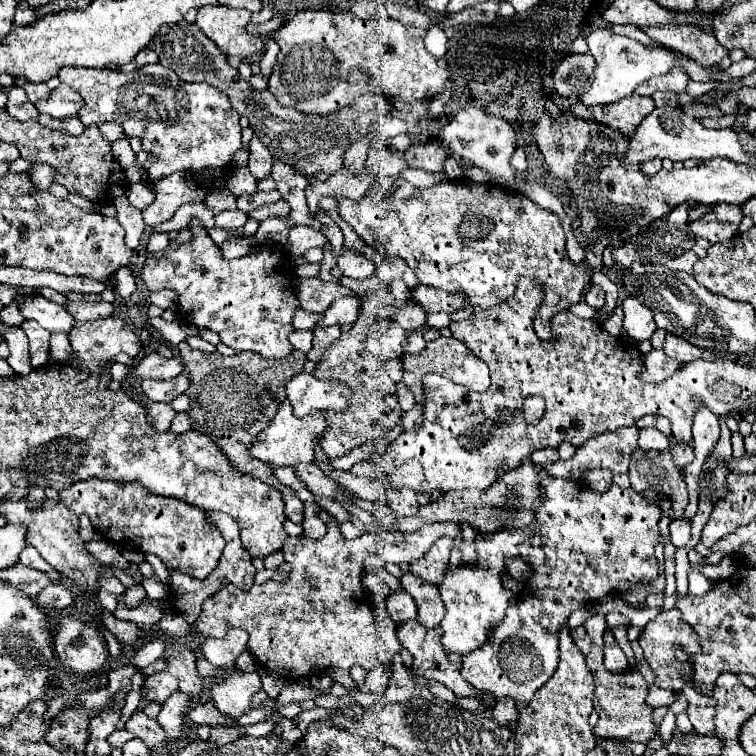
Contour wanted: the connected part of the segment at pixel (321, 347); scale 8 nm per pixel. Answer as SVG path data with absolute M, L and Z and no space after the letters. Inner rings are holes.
M334 325L334 327L322 327L322 329L318 329L318 327L314 327L314 341L312 341L312 349L308 351L308 359L312 359L314 363L318 363L320 359L322 359L322 355L324 355L324 351L328 349L328 345L332 343L332 341L336 341L340 337L340 327L338 325Z

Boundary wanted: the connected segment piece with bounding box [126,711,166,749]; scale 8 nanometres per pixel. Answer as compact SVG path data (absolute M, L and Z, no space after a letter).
M140 711L132 713L132 717L126 721L126 729L134 737L140 737L150 749L158 749L166 741L166 735L162 733L162 727L158 725L158 721L156 719L148 719Z

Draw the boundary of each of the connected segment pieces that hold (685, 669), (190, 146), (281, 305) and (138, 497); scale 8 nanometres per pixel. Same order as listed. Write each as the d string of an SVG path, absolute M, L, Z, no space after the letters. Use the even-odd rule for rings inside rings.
M670 609L666 613L660 613L658 619L648 621L648 625L644 627L640 637L638 637L638 643L644 649L646 661L648 661L650 669L654 671L660 687L670 689L670 691L680 691L686 685L686 681L692 679L692 667L690 665L682 665L674 657L674 647L676 647L676 643L680 643L680 645L684 645L688 655L694 655L694 653L700 651L698 649L698 635L690 629L690 625L686 625L686 621L682 621L678 609Z
M160 63L144 65L132 73L62 67L58 77L80 93L84 101L80 121L84 127L118 123L126 139L138 137L142 141L142 149L150 155L142 173L148 187L180 171L204 175L210 169L224 169L232 163L232 155L244 149L238 115L232 111L228 97L206 83L178 81L178 75Z
M204 203L182 205L172 219L155 226L153 232L181 231L188 225L194 233L190 243L178 249L166 249L164 257L148 257L142 269L148 291L176 291L180 321L198 329L216 331L222 343L236 351L252 351L264 359L286 357L292 351L288 335L294 331L292 315L298 301L284 251L280 247L262 247L262 251L254 251L252 255L224 261L218 245L206 235L204 227L214 227L214 213Z
M90 477L60 491L60 497L76 515L86 513L94 529L102 535L106 533L106 541L122 545L122 551L136 549L140 553L154 553L170 571L206 579L216 569L222 555L222 533L214 523L210 523L202 509L178 499L152 495L142 489L142 485L114 485L114 481Z

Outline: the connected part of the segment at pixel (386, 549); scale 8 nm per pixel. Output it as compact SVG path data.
M328 523L328 533L326 533L322 539L310 539L310 537L306 537L306 535L302 535L302 537L288 537L288 539L284 541L282 553L284 553L284 559L292 565L292 571L288 573L288 579L286 579L284 583L282 583L282 581L266 581L264 585L252 585L248 591L242 591L242 589L238 589L236 585L226 585L226 587L222 587L214 597L210 597L210 601L204 601L202 613L200 613L200 617L196 619L194 627L196 627L196 631L198 631L202 637L222 637L222 635L226 635L232 627L246 629L248 635L250 635L250 639L248 639L248 651L250 651L270 673L278 673L278 675L288 677L288 679L310 677L310 675L314 675L314 673L320 673L320 671L326 671L326 669L334 669L334 667L350 669L352 665L360 665L360 667L364 667L366 671L372 671L372 669L378 667L378 665L392 665L392 661L388 661L392 655L388 653L388 649L386 649L386 645L384 645L380 633L378 633L376 627L374 627L374 615L372 615L372 611L370 611L370 605L364 601L365 596L364 591L362 591L364 557L368 557L370 553L376 553L376 555L380 555L380 557L386 557L386 561L392 561L392 563L398 563L398 565L400 565L400 563L410 563L410 561L420 559L424 553L428 553L428 549L430 549L430 547L434 545L434 541L438 541L440 537L450 537L450 539L454 539L454 541L456 541L456 539L462 541L462 531L460 531L458 523L432 523L432 525L424 525L422 529L412 531L412 533L400 533L400 531L392 531L392 533L364 533L364 535L360 535L360 537L348 541L348 539L344 539L344 537L340 535L338 523Z

